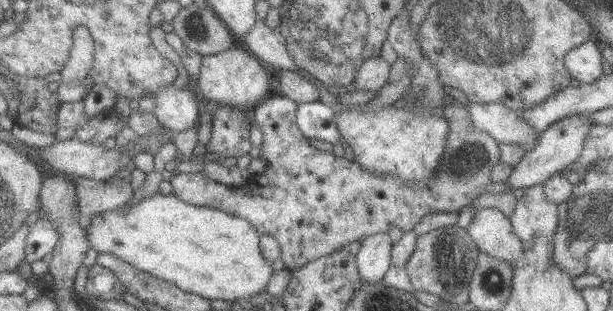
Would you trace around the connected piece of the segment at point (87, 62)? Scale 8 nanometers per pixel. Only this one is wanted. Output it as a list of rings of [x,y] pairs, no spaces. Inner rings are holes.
[[[79,26],[75,30],[74,38],[68,62],[60,72],[60,84],[84,80],[91,74],[95,63],[95,42],[92,33],[85,26]]]

